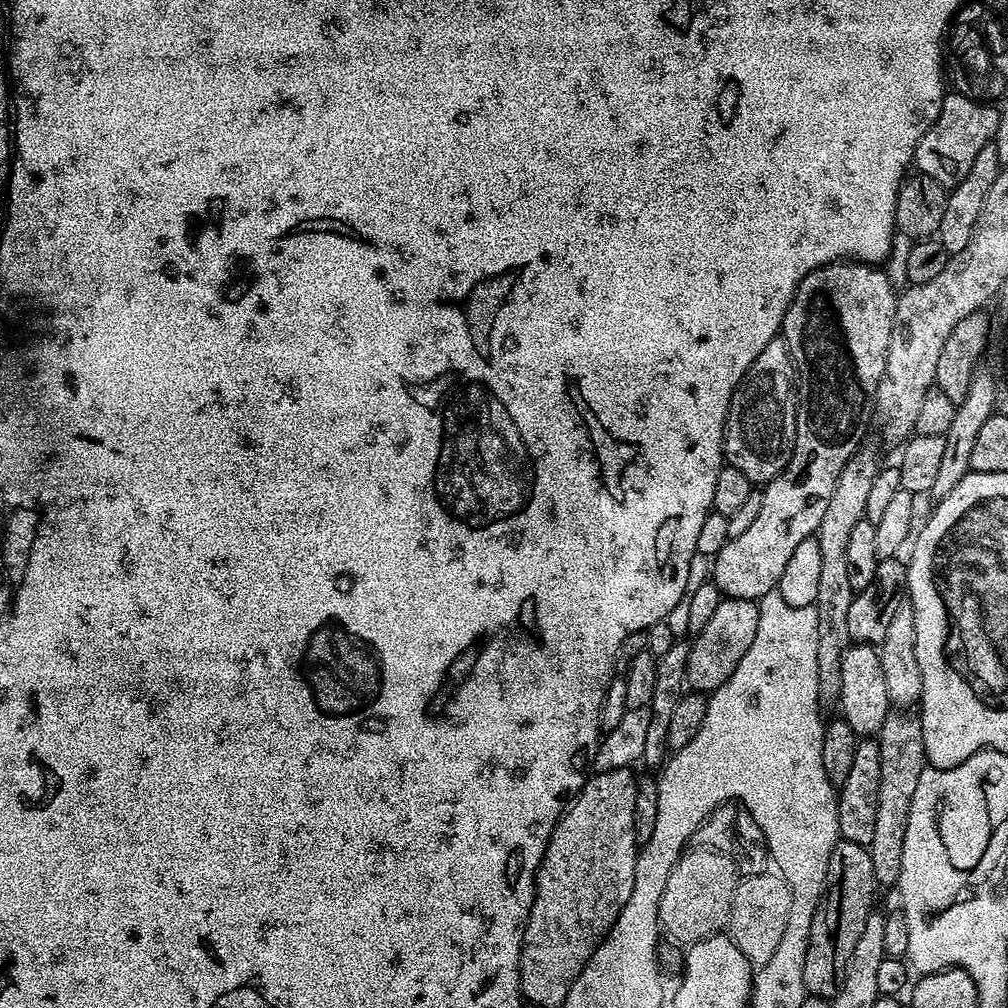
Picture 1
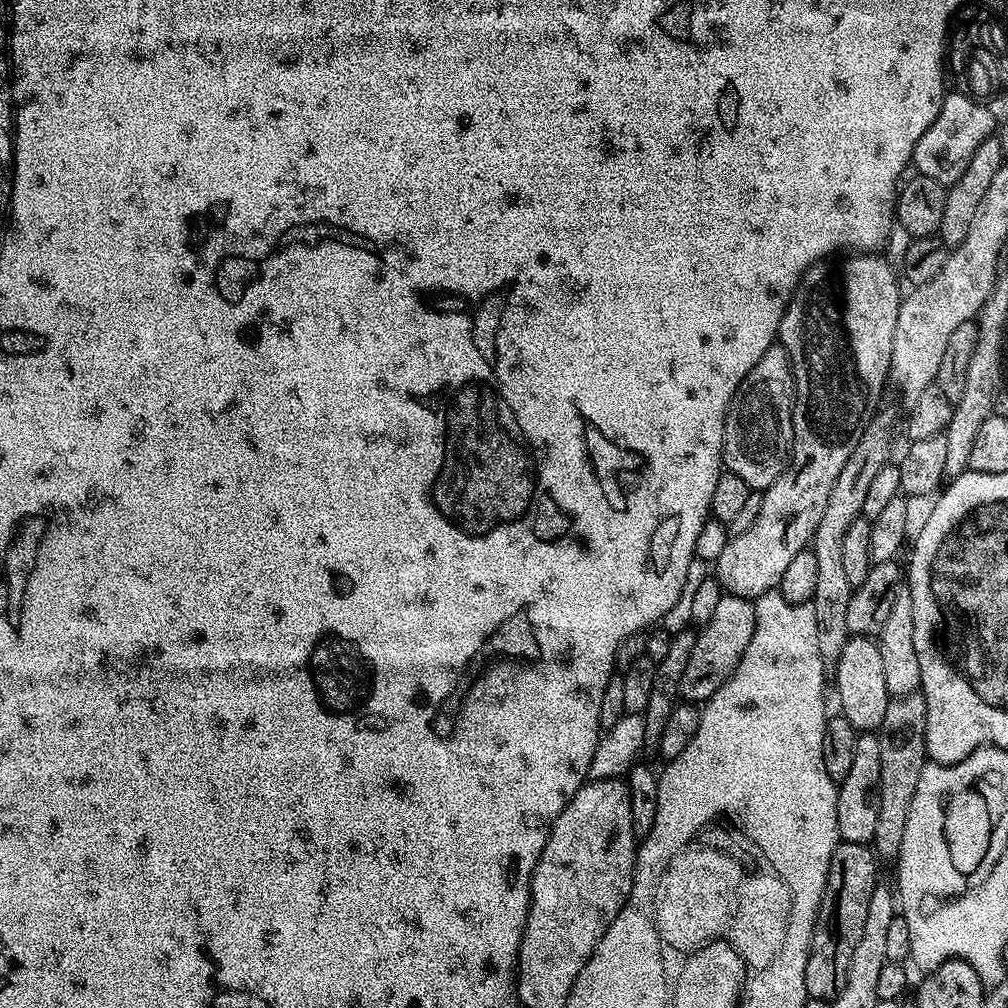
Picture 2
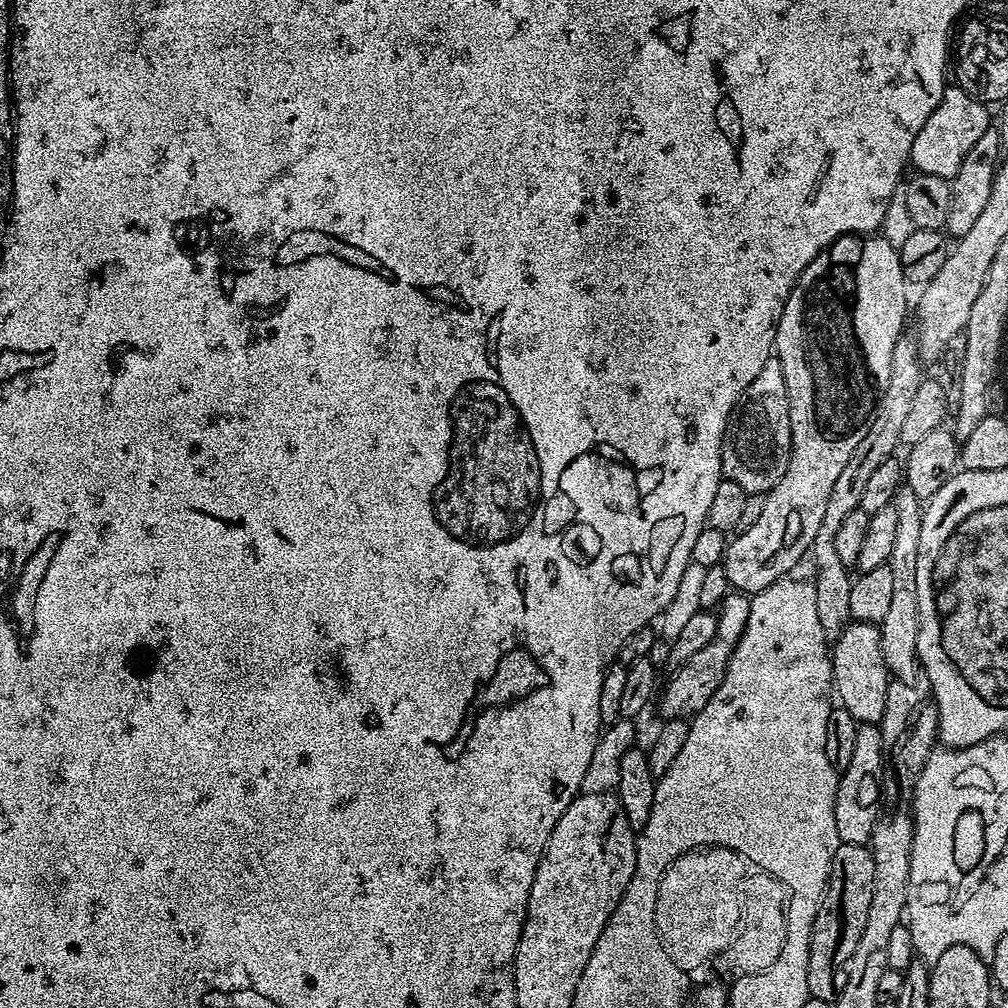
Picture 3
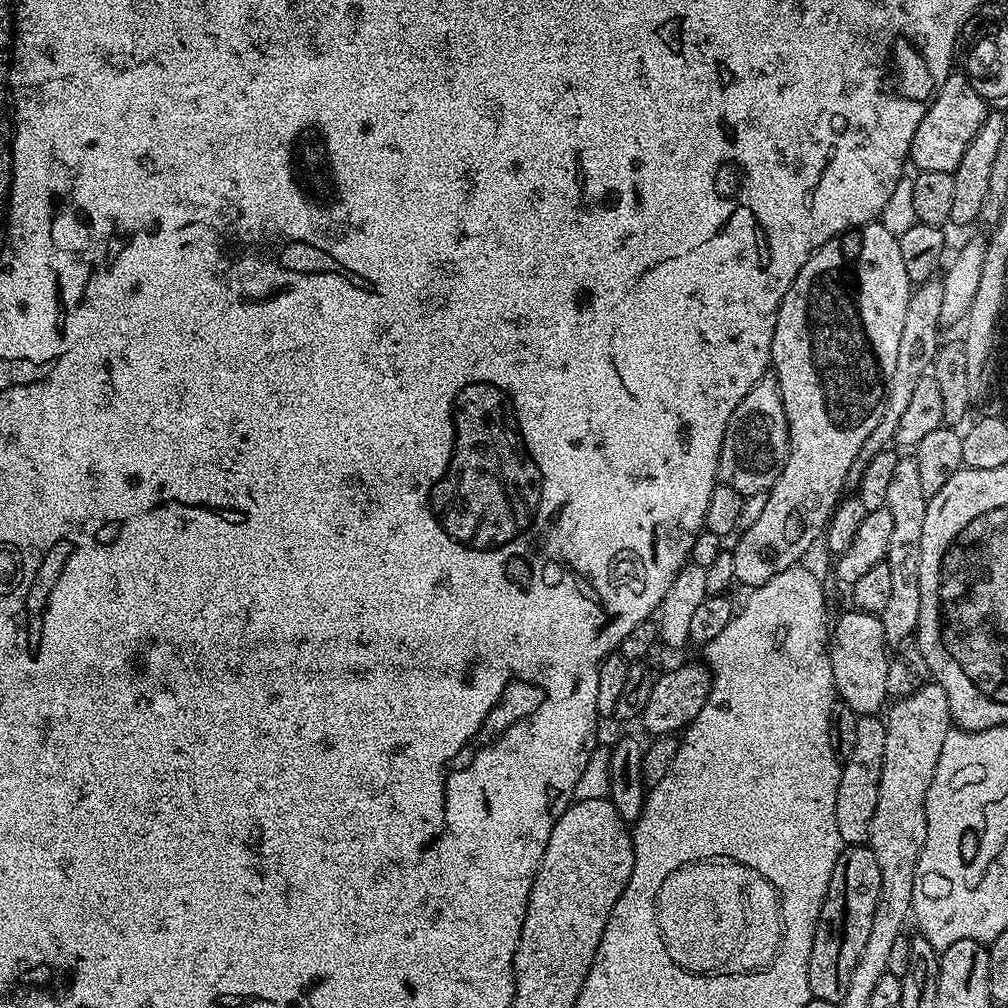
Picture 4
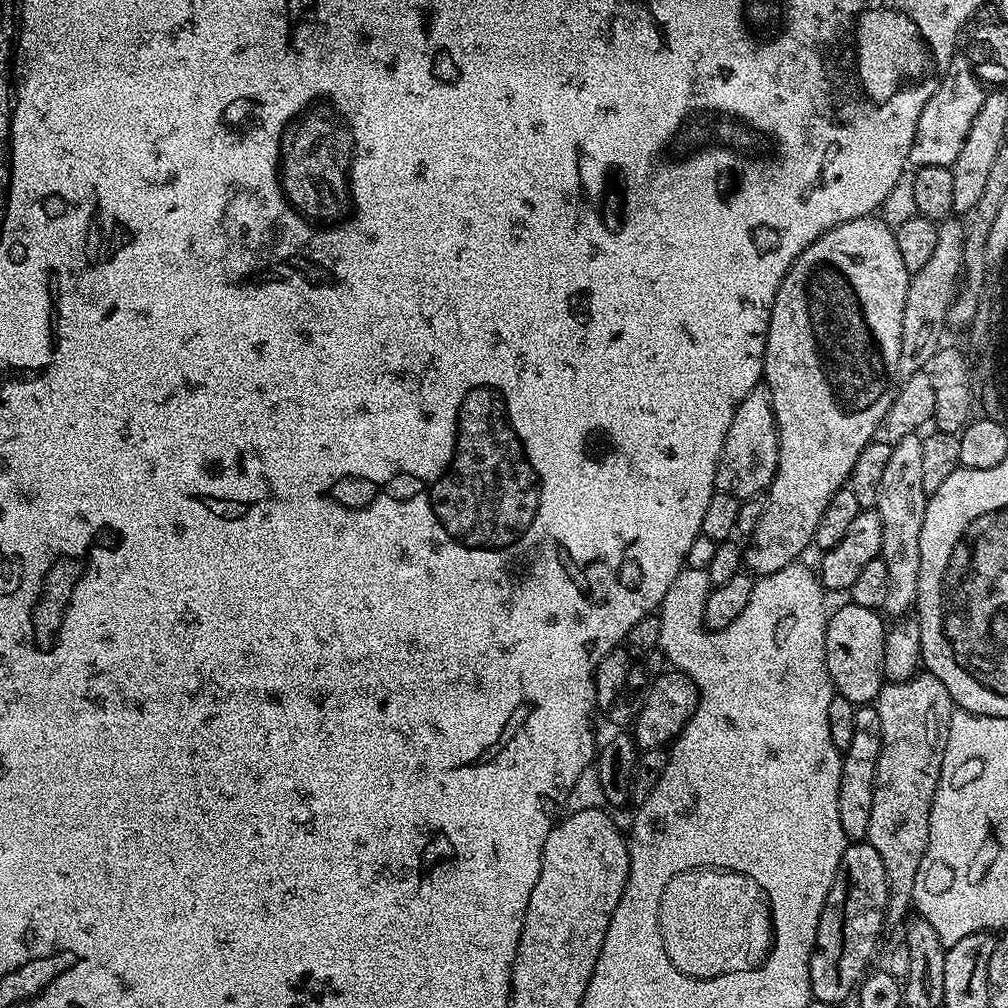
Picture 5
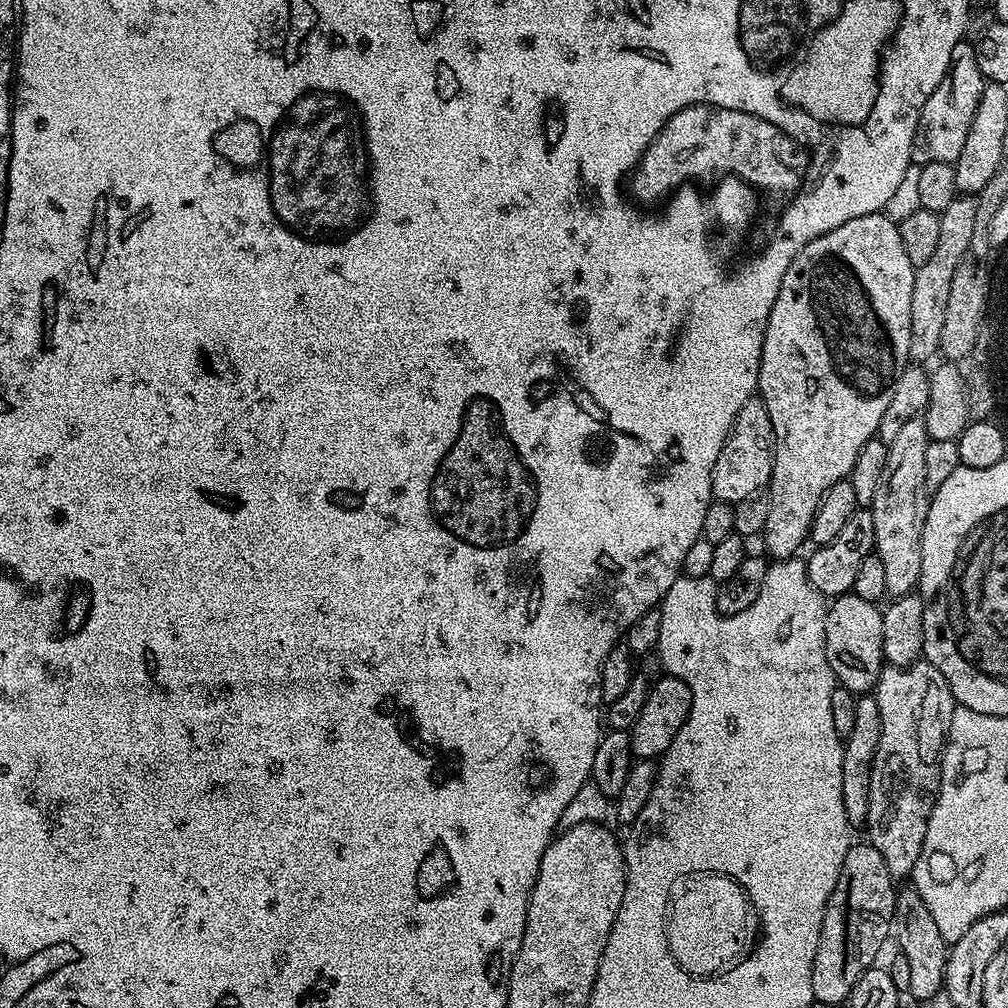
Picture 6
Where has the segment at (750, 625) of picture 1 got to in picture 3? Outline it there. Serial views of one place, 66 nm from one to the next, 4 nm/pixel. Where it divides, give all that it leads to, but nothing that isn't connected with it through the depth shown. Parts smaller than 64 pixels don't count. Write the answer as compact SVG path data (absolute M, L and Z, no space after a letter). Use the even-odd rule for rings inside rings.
M732 590L725 596L716 612L718 628L714 638L710 638L710 642L706 642L706 646L702 646L702 650L698 650L698 654L688 657L687 662L679 665L673 671L676 673L669 678L668 685L665 688L663 685L662 691L659 693L658 704L660 700L660 712L664 720L679 720L697 716L702 710L702 706L706 706L706 702L710 702L714 690L718 690L718 686L722 686L722 678L726 674L728 663L736 649L736 643L740 641L746 630L751 605L751 599L745 593Z

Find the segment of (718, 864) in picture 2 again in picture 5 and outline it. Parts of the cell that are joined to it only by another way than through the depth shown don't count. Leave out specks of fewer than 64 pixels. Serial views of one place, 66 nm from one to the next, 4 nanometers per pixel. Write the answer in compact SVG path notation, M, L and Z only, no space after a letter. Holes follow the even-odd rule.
M689 868L686 876L692 879L692 888L676 888L670 886L662 890L660 903L660 933L666 954L670 962L683 976L693 976L696 980L709 980L715 976L726 974L724 968L736 968L740 960L744 960L744 952L748 952L748 916L752 916L752 892L708 892L716 880L708 880L708 876L720 876L720 888L724 884L740 884L741 872L730 872L722 868Z

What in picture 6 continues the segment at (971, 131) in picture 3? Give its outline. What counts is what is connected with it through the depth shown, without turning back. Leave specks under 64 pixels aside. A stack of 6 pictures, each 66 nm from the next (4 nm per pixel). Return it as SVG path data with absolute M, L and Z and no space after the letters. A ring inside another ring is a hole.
M967 39L956 43L954 51L950 54L948 73L944 75L942 82L938 82L934 94L930 94L930 98L926 98L920 108L912 143L913 164L946 162L953 165L958 154L962 154L966 133L970 130L970 122L974 122L974 110L978 110L978 102L982 98L982 90L986 83L976 61L975 47L968 43Z

